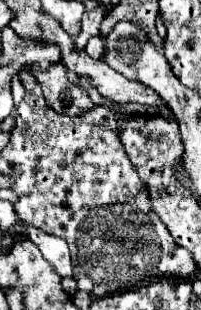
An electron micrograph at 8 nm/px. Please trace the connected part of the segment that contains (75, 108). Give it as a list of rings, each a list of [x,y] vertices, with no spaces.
[[[33,64],[25,66],[23,70],[27,70],[39,82],[47,106],[51,106],[55,112],[81,116],[95,108],[89,94],[79,84],[69,84],[63,64],[51,64],[47,70],[41,70],[37,64]]]

